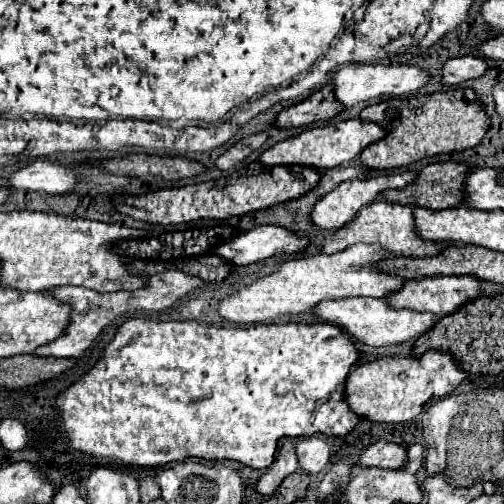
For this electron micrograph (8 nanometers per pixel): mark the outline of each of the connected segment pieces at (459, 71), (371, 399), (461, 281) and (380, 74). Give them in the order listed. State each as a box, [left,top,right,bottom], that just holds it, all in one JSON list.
[[441,56,487,84],[345,352,467,422],[385,276,481,316],[333,64,429,108]]

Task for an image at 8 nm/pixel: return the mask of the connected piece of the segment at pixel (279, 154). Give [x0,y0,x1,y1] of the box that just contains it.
[259,118,385,170]

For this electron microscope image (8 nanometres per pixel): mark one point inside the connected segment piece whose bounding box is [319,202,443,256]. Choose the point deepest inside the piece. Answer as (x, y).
(391, 225)

